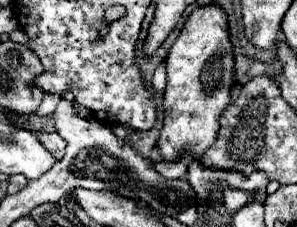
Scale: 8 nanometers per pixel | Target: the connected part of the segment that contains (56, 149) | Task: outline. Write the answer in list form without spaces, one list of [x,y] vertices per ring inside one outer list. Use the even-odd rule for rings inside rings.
[[[36,131],[36,137],[42,141],[42,145],[44,145],[44,147],[48,147],[48,149],[50,149],[50,153],[54,153],[54,155],[56,155],[56,159],[64,157],[66,143],[64,143],[64,139],[62,139],[62,137],[60,137],[56,131],[52,131],[52,133]]]

